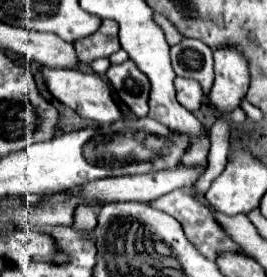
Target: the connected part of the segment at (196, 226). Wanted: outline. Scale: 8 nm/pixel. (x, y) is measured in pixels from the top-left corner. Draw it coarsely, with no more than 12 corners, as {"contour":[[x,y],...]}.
{"contour":[[169,192],[153,208],[177,218],[187,240],[209,260],[235,250],[209,208]]}

